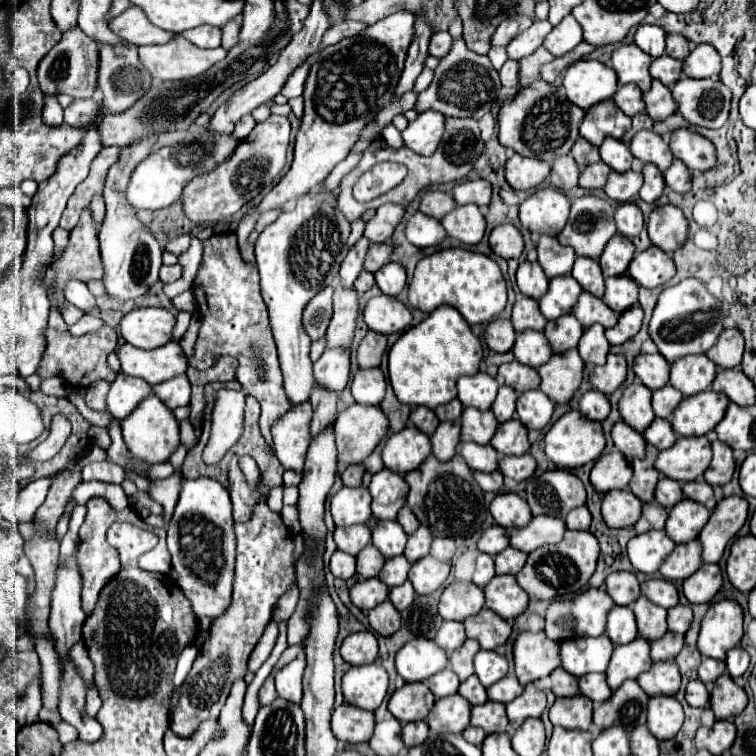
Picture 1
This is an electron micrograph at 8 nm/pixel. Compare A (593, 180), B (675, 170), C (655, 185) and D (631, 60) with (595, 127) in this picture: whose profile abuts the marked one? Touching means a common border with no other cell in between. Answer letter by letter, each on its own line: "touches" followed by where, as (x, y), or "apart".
A: apart
B: apart
C: apart
D: apart

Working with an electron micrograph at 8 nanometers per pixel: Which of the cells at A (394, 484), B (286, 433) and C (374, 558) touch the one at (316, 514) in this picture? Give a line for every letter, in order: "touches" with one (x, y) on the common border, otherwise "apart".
A: apart
B: touches (305, 456)
C: apart

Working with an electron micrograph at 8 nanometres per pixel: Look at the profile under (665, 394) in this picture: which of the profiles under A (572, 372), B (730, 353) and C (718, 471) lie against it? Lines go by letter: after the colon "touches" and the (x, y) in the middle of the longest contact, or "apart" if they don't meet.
A: apart
B: apart
C: apart

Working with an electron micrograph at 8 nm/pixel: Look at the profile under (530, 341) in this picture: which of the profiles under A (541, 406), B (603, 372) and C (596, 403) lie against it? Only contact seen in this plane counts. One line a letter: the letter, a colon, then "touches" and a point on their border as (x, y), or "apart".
A: apart
B: apart
C: apart

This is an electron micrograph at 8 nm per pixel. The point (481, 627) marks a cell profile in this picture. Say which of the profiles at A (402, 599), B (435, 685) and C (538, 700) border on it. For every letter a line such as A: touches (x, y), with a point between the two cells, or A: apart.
A: apart
B: apart
C: apart

